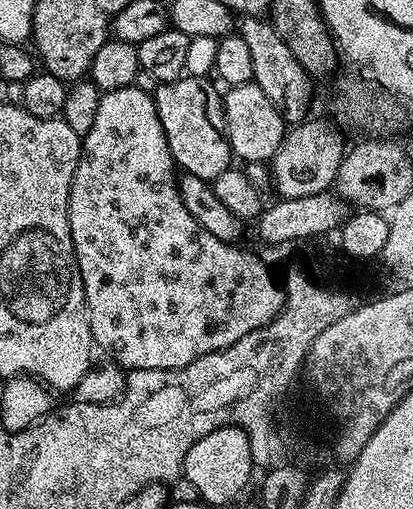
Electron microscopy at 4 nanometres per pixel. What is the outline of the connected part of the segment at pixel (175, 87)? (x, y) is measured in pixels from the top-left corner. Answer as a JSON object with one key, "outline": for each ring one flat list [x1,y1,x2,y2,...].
{"outline":[[185,76,177,82,159,83,154,97,172,161,183,173,202,176,202,180,212,183,230,169,234,155,228,133,224,130,224,99,221,91,216,91,210,83,208,78]]}

